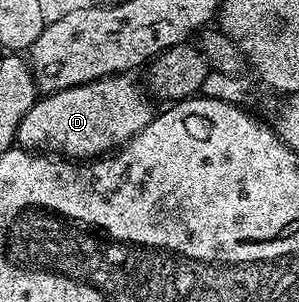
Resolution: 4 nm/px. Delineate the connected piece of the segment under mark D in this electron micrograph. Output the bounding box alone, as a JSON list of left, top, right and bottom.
[16,76,154,160]

